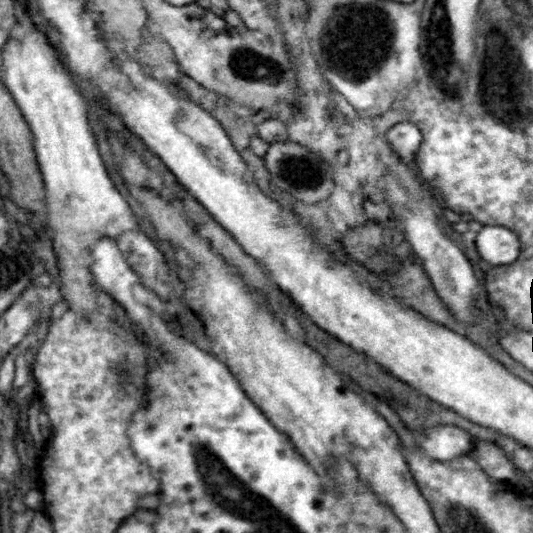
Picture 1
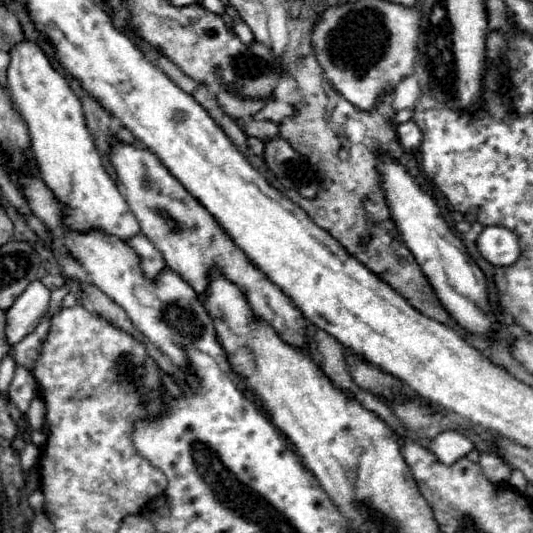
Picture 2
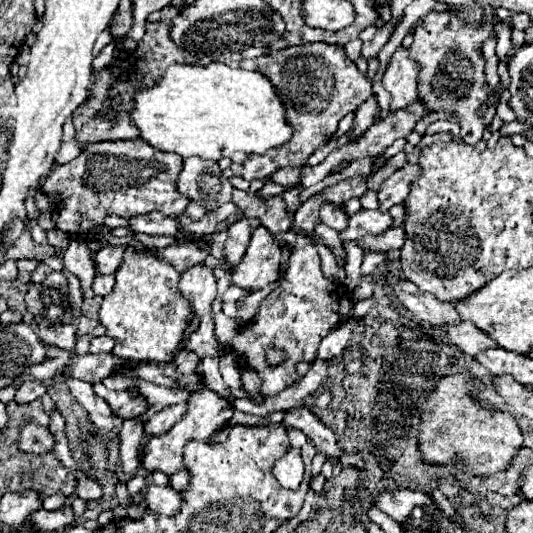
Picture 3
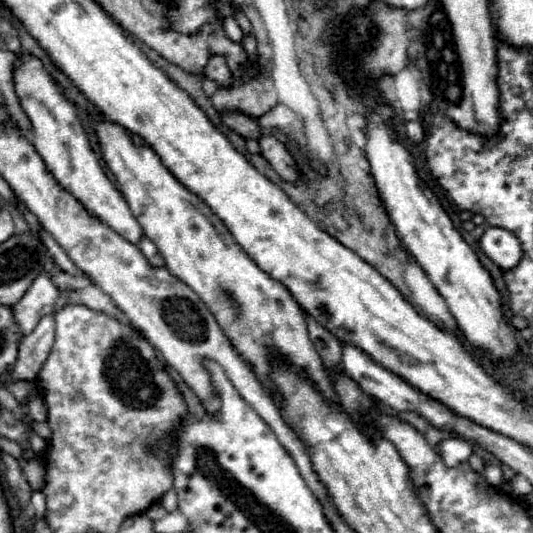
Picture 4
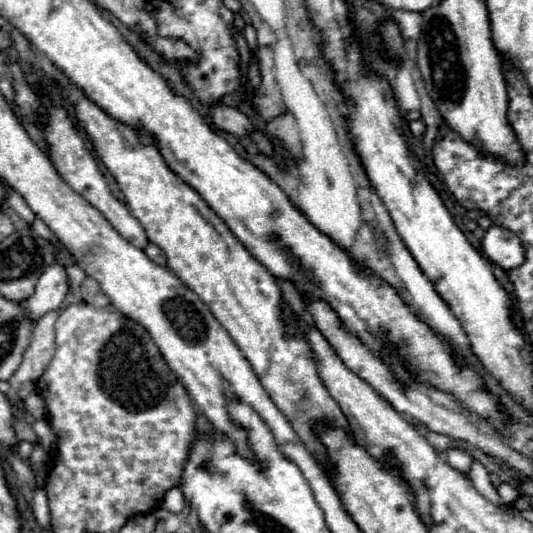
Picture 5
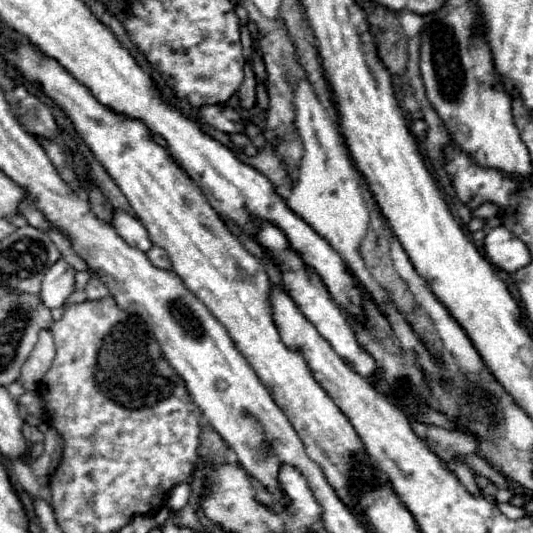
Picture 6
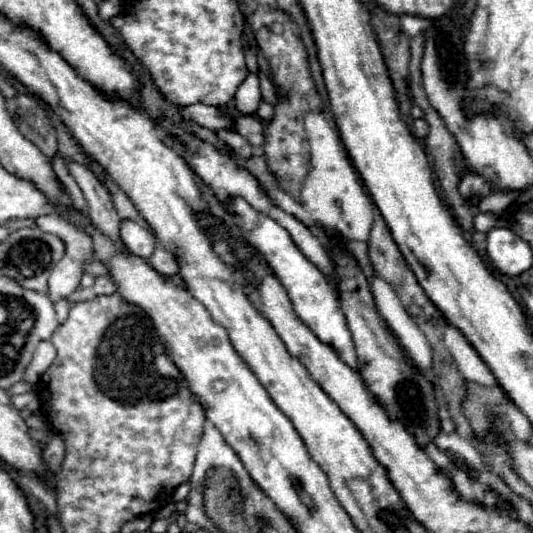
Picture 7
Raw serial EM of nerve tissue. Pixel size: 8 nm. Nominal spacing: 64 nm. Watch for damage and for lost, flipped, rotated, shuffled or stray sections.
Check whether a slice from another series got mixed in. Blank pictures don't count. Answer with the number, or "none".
3

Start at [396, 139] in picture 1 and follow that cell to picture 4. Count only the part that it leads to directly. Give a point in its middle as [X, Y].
[415, 130]

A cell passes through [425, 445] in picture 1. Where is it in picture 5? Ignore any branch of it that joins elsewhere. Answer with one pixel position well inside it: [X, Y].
[460, 460]

